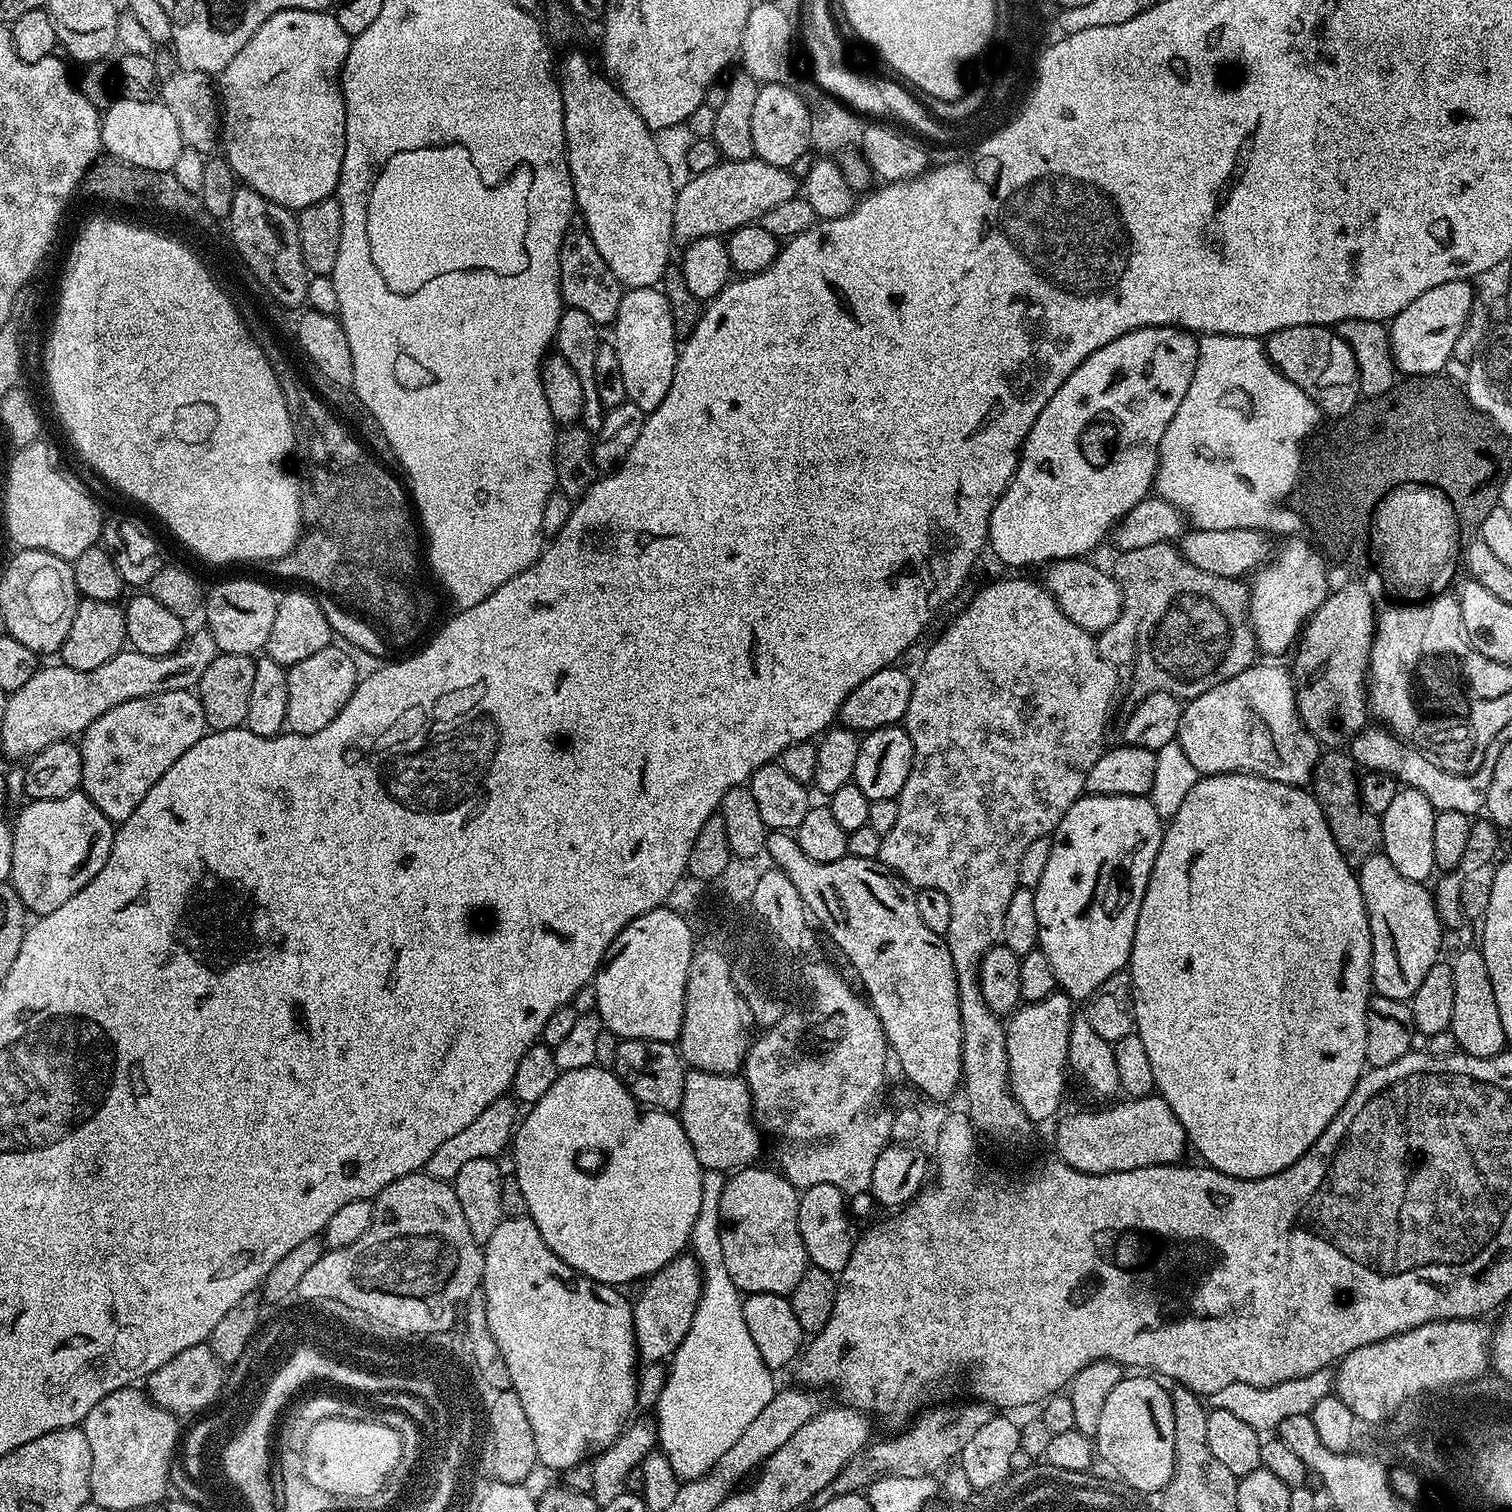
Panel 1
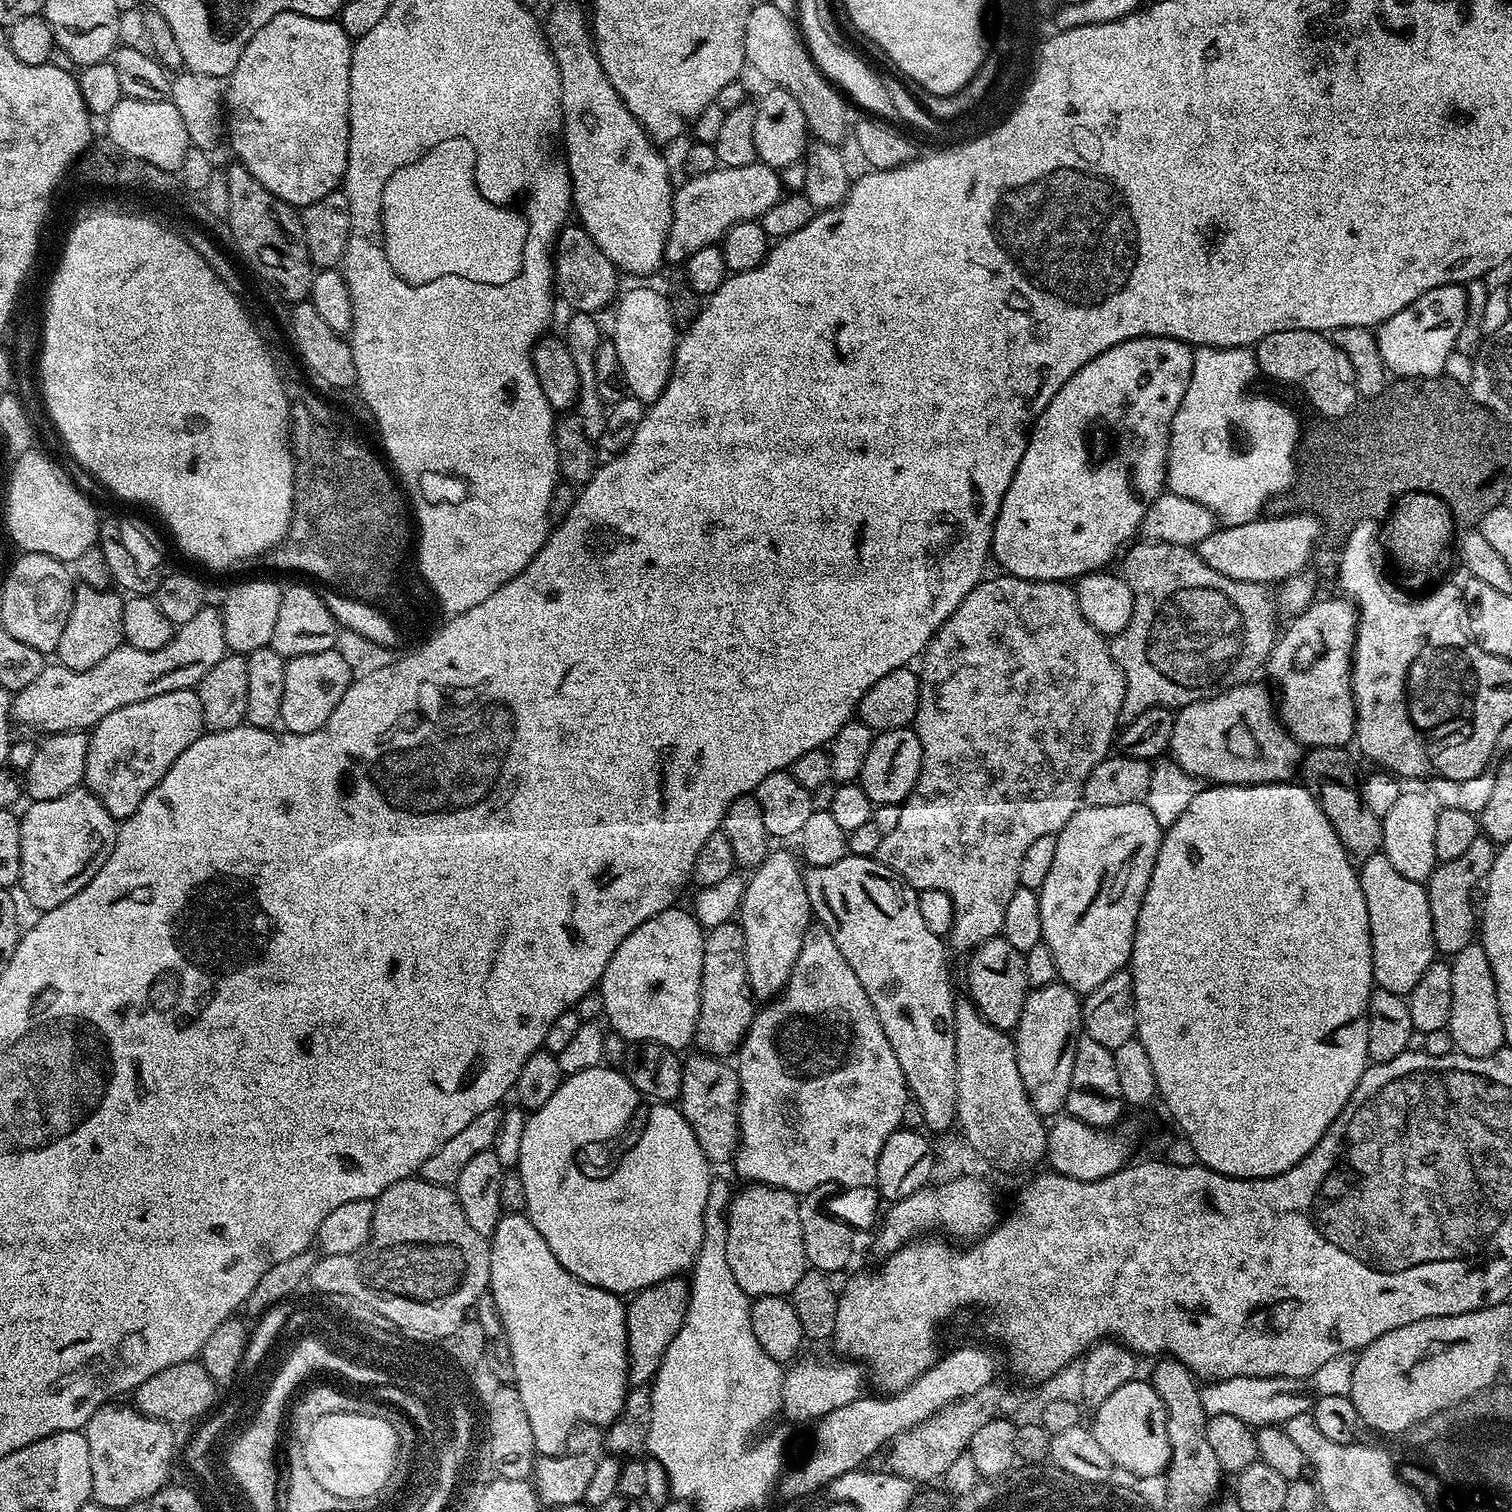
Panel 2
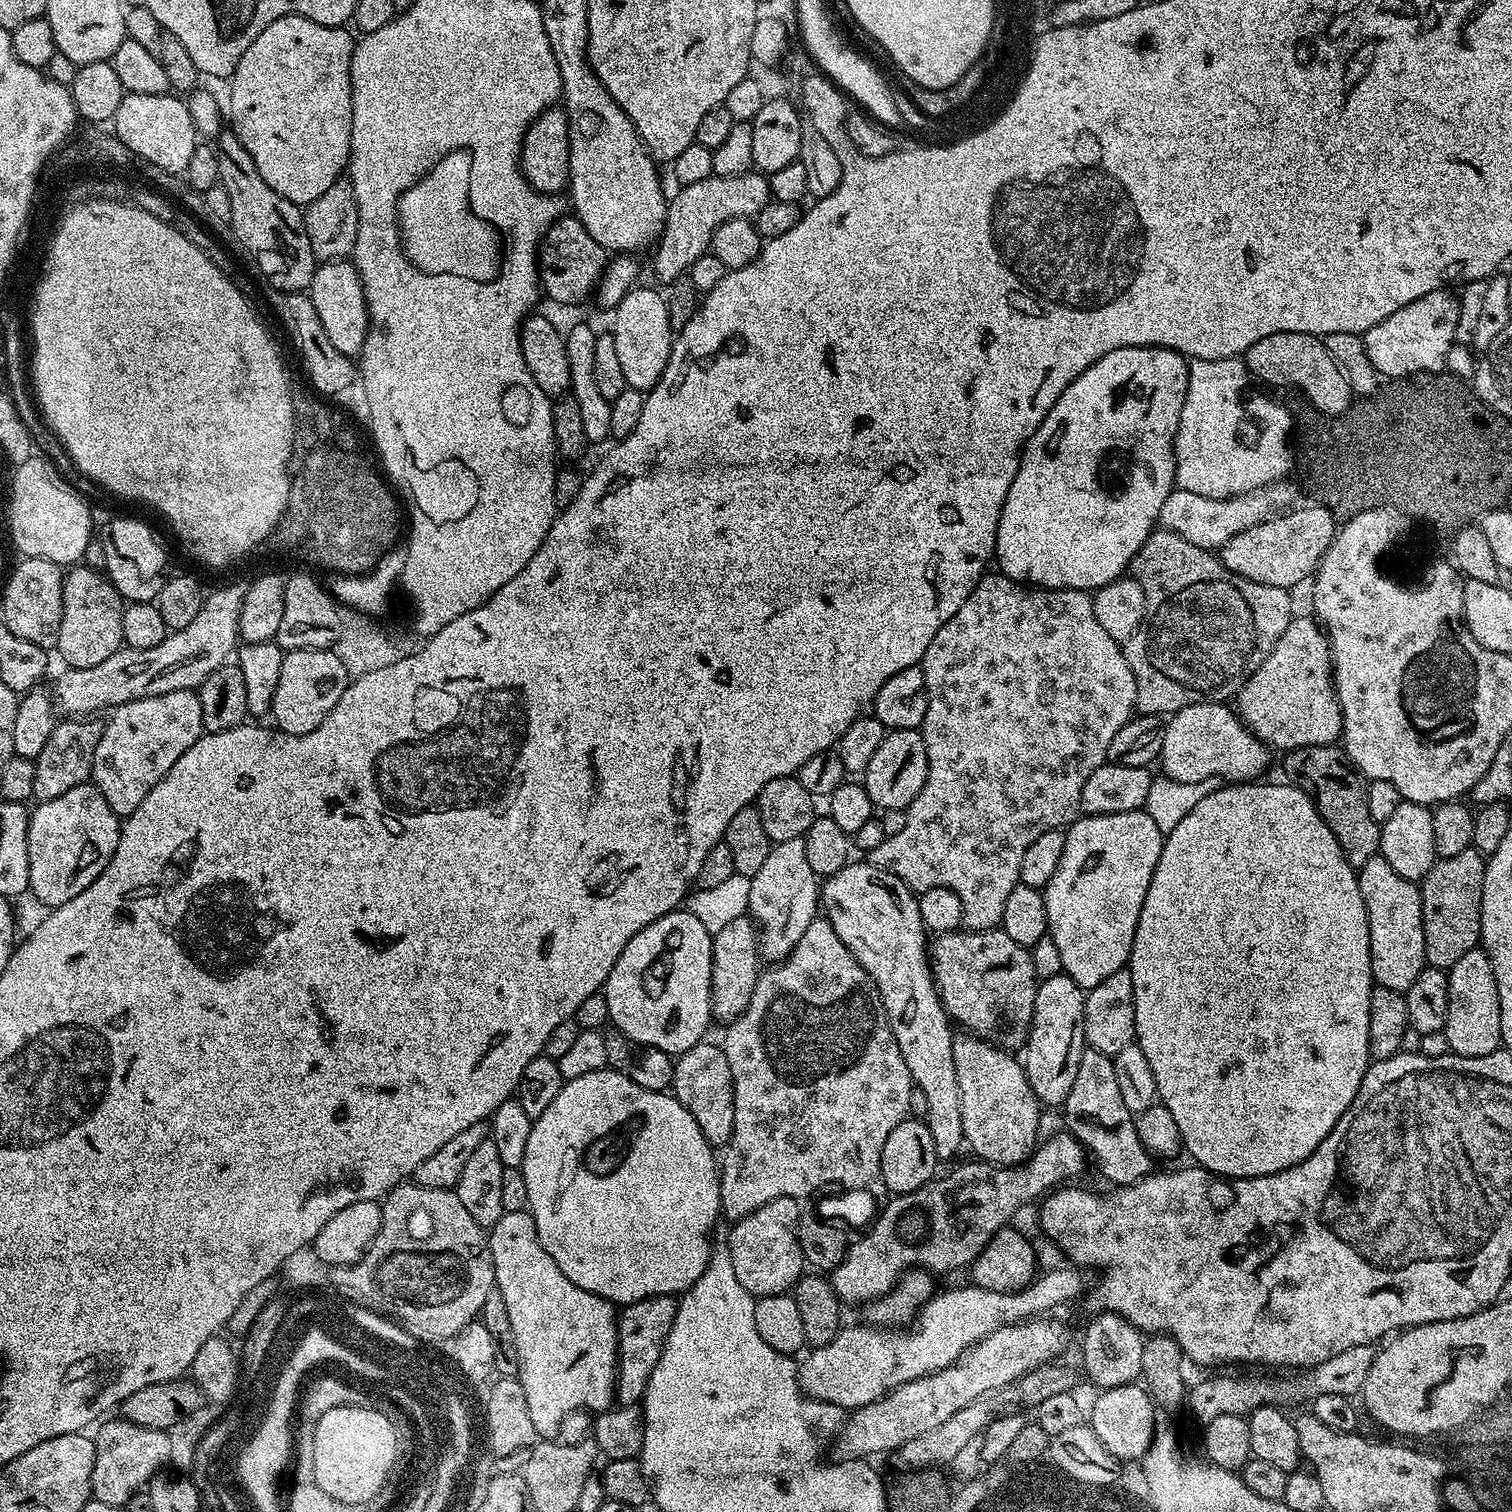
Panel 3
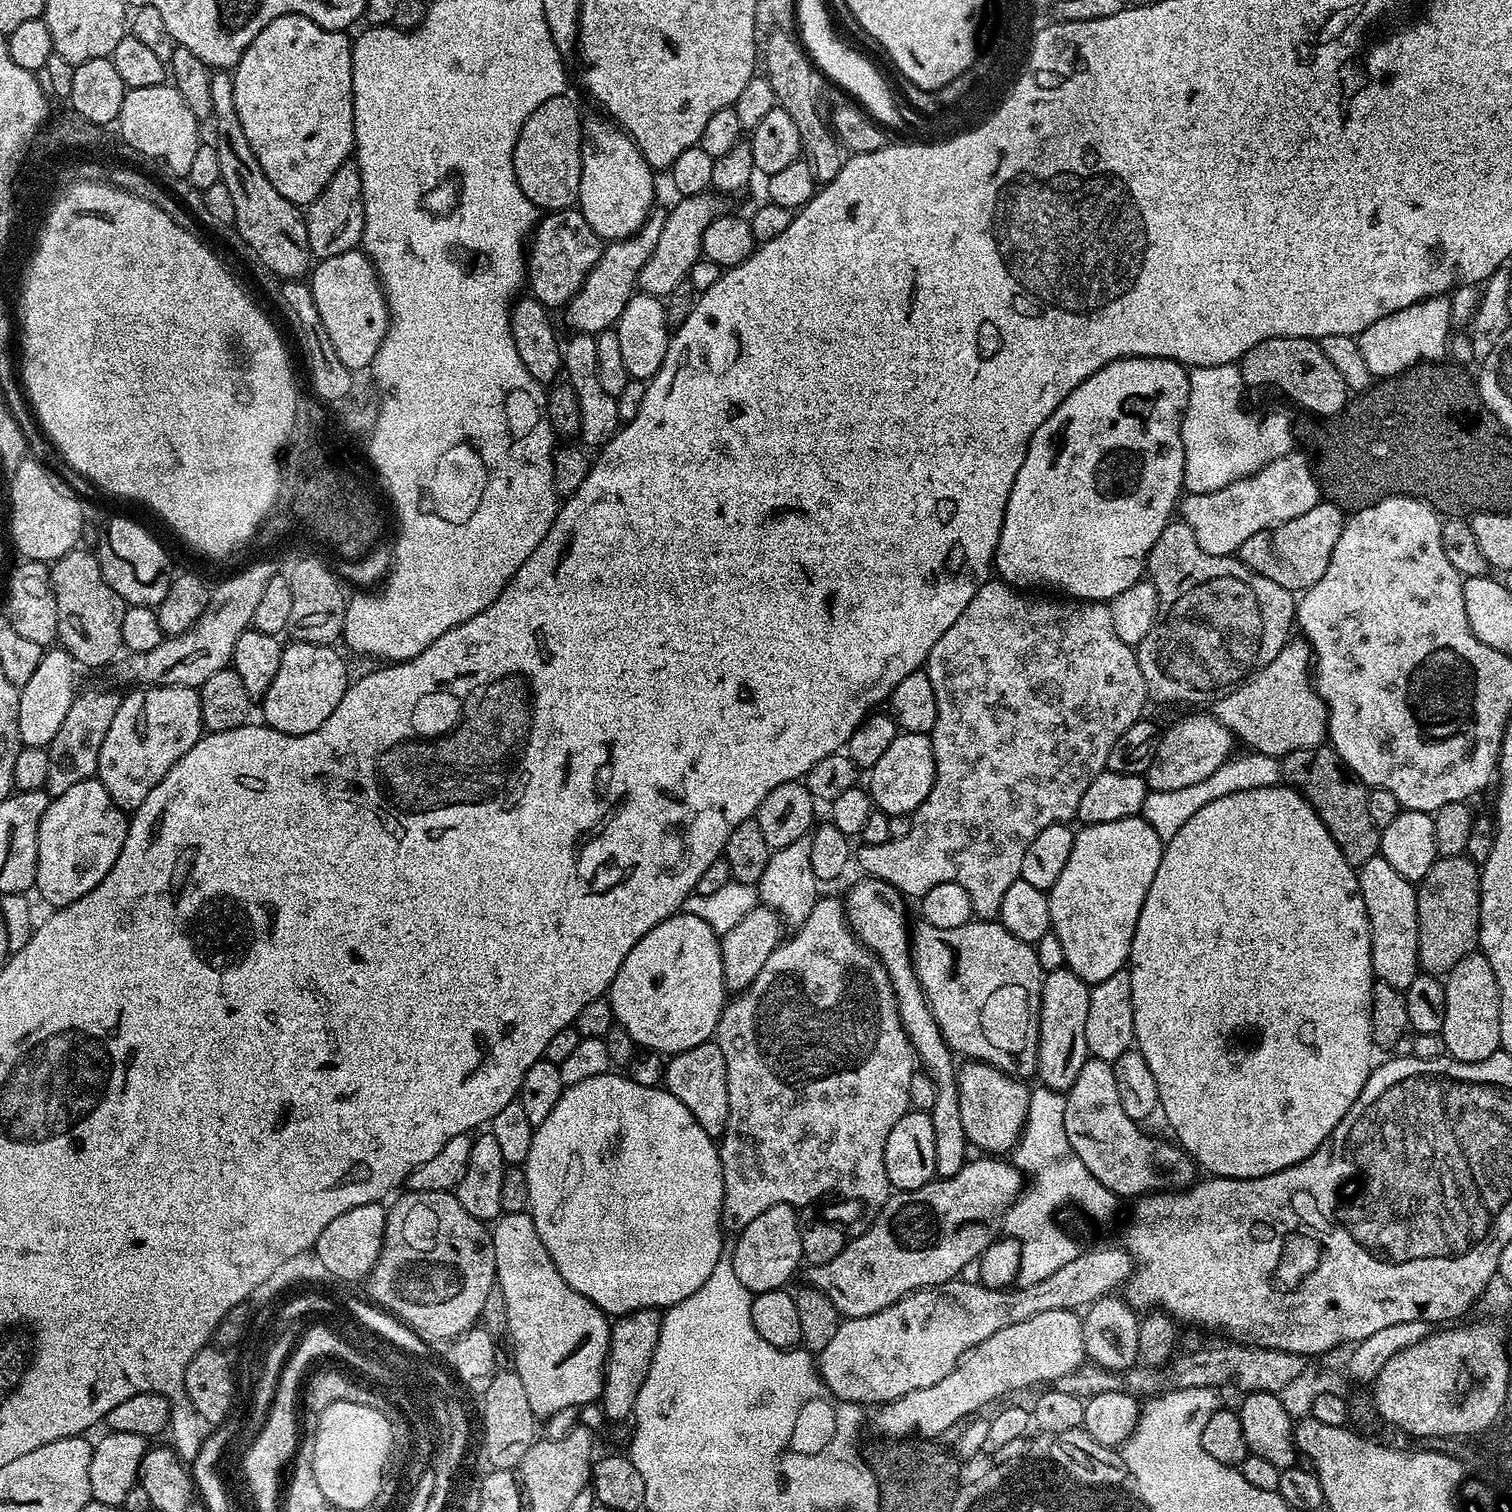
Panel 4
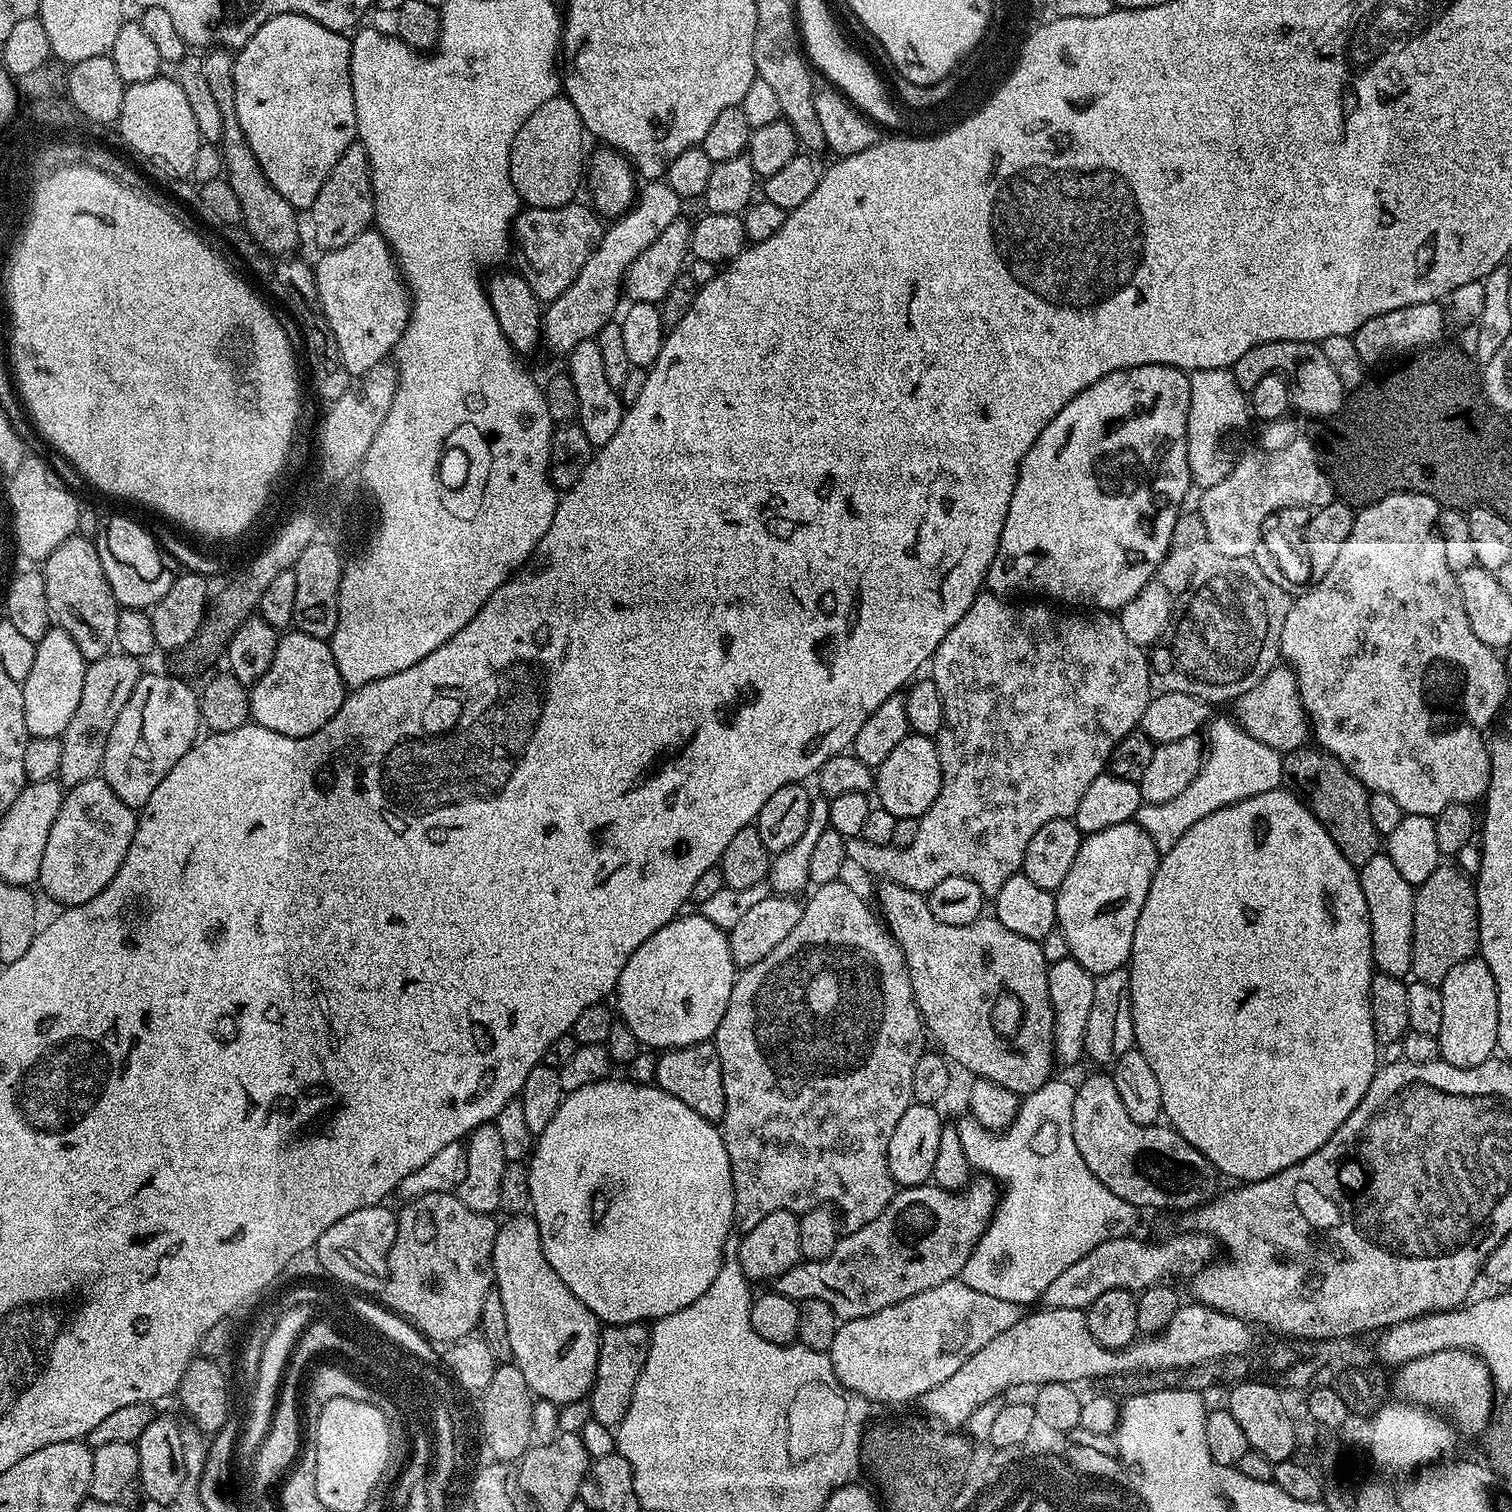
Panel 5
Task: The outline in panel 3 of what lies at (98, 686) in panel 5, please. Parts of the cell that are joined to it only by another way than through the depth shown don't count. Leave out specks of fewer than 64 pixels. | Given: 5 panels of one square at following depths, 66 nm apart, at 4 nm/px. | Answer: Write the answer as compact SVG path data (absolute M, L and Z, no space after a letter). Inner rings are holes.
M64 718L56 723L46 746L35 756L33 797L43 802L62 798L66 790L89 783L94 762L94 750L98 750L98 738L102 738L104 724L96 718Z

